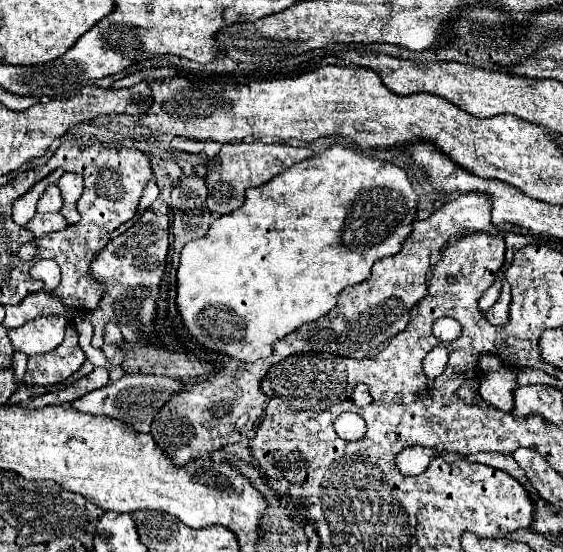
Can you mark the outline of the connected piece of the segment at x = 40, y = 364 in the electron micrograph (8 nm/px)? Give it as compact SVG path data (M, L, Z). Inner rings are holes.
M70 324L62 344L55 350L28 356L28 369L24 374L26 386L52 386L64 382L72 376L82 364L86 356L78 346L78 332Z

